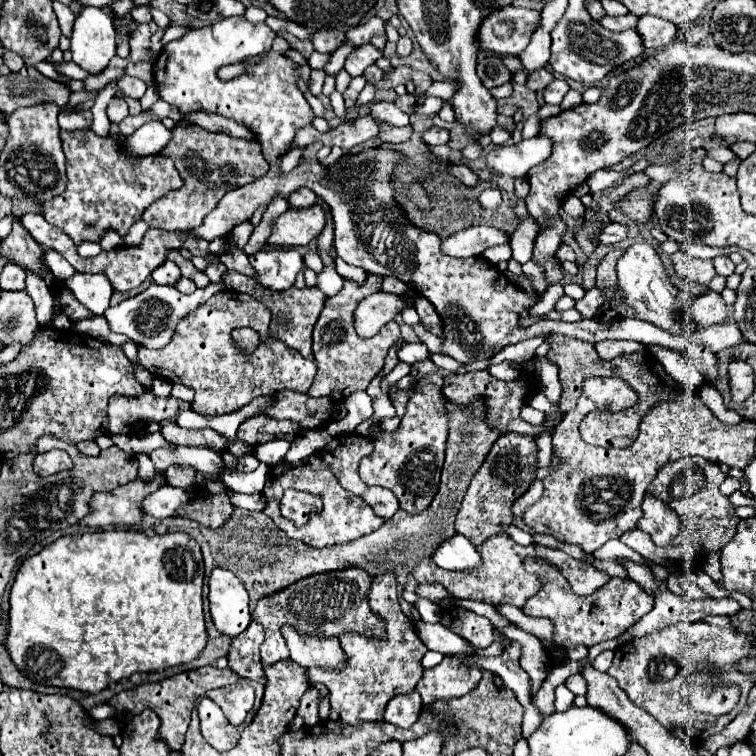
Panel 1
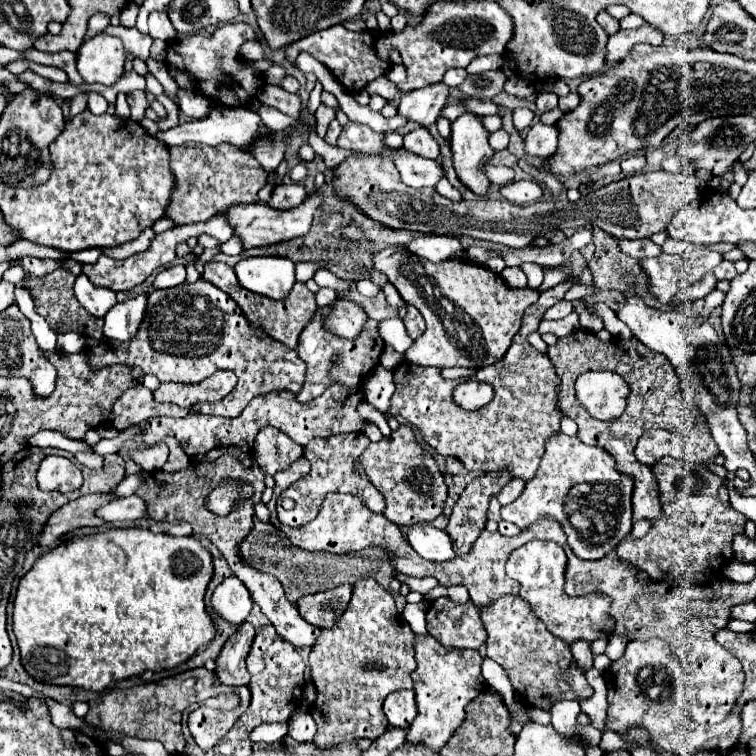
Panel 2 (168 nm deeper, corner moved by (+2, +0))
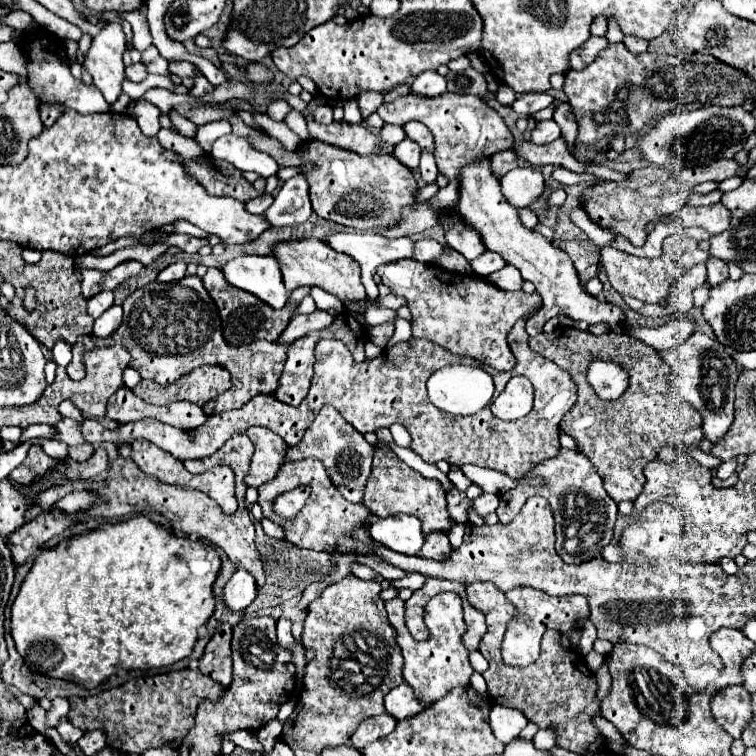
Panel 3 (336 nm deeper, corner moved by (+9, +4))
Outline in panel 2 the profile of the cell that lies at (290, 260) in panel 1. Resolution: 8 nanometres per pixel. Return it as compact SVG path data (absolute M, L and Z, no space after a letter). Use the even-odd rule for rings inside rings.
M280 256L244 258L234 266L234 272L246 290L274 300L286 298L296 282L294 262Z

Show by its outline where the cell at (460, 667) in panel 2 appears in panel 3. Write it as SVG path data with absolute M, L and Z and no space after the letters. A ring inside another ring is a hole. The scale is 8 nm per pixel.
M455 592L437 594L427 602L423 620L425 620L425 626L429 628L429 640L423 640L423 642L417 642L409 634L409 630L403 622L405 604L401 598L387 600L385 610L387 610L389 624L397 632L397 646L401 648L403 658L405 658L403 678L407 684L413 686L417 698L433 704L433 702L441 700L449 690L469 684L473 668L469 664L469 650L463 646L463 634L467 632L467 628L465 628L465 620L463 620L461 598Z

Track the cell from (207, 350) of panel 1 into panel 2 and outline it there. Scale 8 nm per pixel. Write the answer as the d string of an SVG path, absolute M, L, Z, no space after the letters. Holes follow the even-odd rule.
M206 280L152 290L146 318L136 338L130 342L102 342L90 348L88 354L94 368L110 364L138 366L144 374L160 378L160 382L196 384L218 370L232 370L238 376L238 384L224 400L214 404L196 402L192 406L198 414L214 416L238 416L254 396L264 392L288 390L298 394L306 380L306 366L298 352L270 338L260 326L252 326L230 296Z

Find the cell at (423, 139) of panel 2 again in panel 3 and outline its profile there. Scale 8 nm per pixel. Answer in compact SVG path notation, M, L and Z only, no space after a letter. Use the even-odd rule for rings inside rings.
M405 138L403 142L399 142L397 146L395 146L395 154L393 154L401 164L405 164L405 168L409 168L409 170L417 170L417 166L419 166L419 156L421 156L421 148L419 148L419 144L417 142L413 142L413 140L409 140L409 138Z

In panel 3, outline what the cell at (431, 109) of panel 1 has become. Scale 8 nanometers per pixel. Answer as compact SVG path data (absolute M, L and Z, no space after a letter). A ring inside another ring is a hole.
M411 92L397 98L395 102L383 102L377 114L383 118L383 122L397 126L405 126L411 120L423 122L431 130L435 140L435 160L439 174L443 174L447 180L457 178L465 164L485 160L501 150L513 148L511 130L507 128L503 118L493 108L489 108L479 96L445 92L435 98L425 98Z

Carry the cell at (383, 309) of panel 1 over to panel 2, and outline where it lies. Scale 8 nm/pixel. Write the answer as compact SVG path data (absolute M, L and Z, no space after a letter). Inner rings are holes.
M342 298L334 306L334 310L328 314L324 326L330 332L338 334L340 338L354 340L362 332L366 320L368 320L368 314L366 314L366 310L364 310L362 304Z

